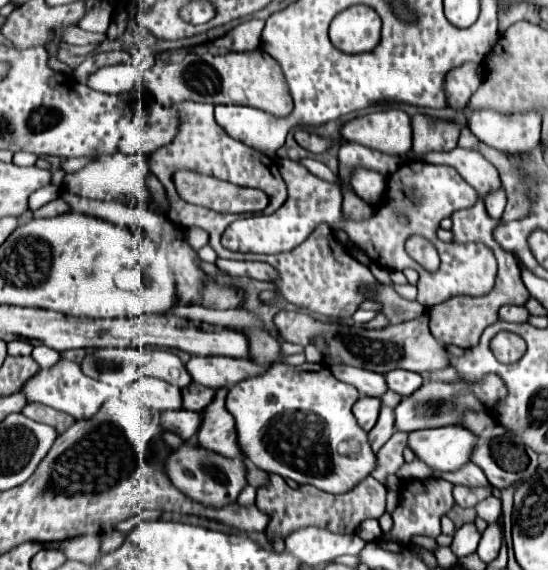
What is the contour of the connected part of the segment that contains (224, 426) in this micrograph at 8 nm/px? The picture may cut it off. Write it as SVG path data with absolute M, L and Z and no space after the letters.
M219 389L215 393L213 405L209 405L205 413L201 413L201 429L197 433L197 443L223 457L245 459L237 445L235 419L225 409L225 397L227 397L227 389Z

